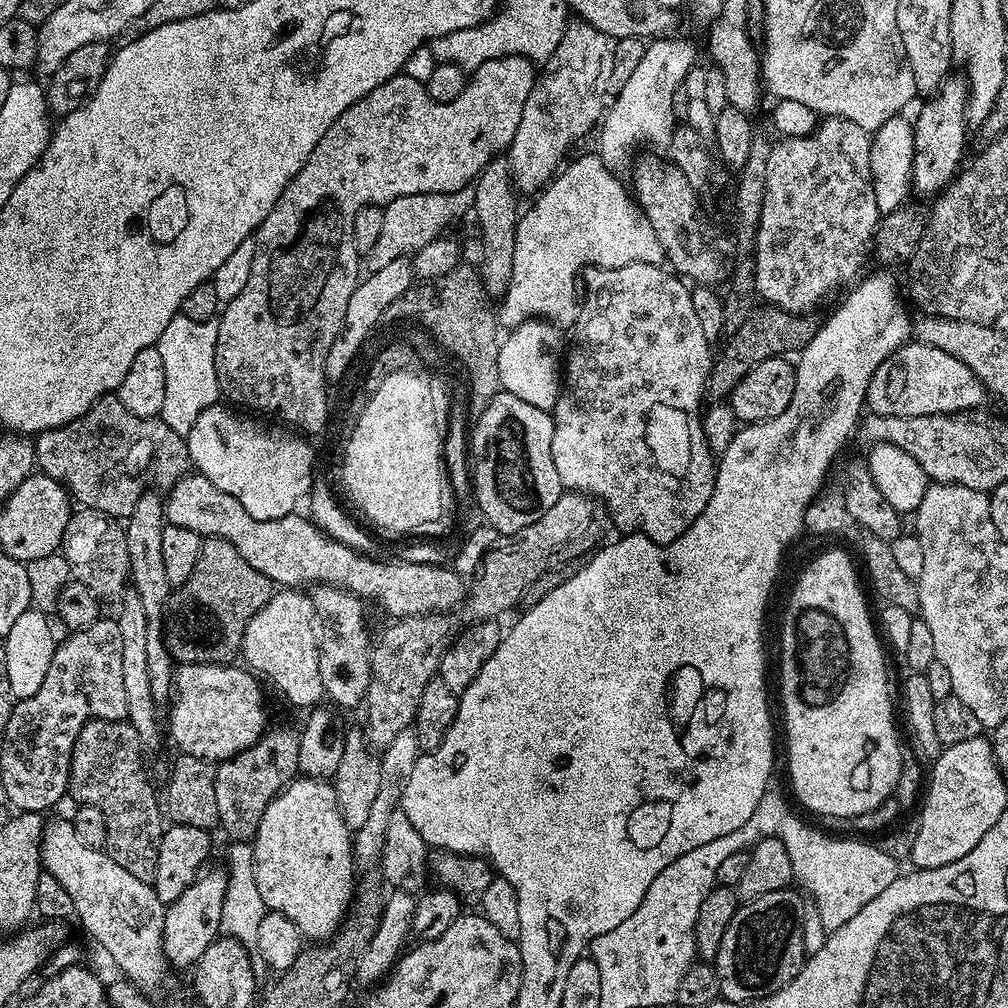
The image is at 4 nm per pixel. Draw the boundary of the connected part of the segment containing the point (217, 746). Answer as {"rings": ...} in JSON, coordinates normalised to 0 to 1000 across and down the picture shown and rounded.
{"rings":[[[233,658],[225,659],[180,659],[173,667],[173,693],[170,695],[169,703],[171,702],[171,711],[167,714],[167,722],[171,725],[171,734],[179,741],[178,745],[185,750],[192,752],[200,752],[201,754],[209,754],[217,756],[226,754],[230,750],[235,750],[240,744],[244,744],[249,738],[258,734],[264,723],[267,721],[266,706],[262,703],[262,687],[258,684],[259,676],[245,662],[237,661],[233,663]]]}

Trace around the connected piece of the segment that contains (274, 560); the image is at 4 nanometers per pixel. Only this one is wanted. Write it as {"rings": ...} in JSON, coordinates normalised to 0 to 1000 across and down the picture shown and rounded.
{"rings":[[[197,470],[182,472],[165,488],[165,516],[170,523],[192,526],[199,534],[215,532],[228,538],[228,542],[232,542],[232,546],[236,546],[236,550],[240,550],[240,554],[244,554],[244,558],[248,558],[256,569],[264,569],[271,580],[294,585],[302,581],[298,579],[330,579],[357,592],[358,596],[370,595],[389,613],[443,608],[451,599],[460,599],[461,572],[447,563],[404,558],[380,560],[368,551],[353,548],[347,542],[333,537],[305,511],[298,511],[271,516],[252,514],[244,510],[244,502],[240,502],[236,494],[224,490],[224,486],[216,486],[208,474]]]}

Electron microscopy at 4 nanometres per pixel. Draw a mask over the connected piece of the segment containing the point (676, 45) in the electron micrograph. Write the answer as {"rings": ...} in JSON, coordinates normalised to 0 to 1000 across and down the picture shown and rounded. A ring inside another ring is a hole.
{"rings":[[[651,38],[639,49],[637,62],[625,73],[621,85],[610,92],[611,99],[602,104],[598,112],[595,131],[594,162],[602,167],[619,167],[632,154],[634,143],[648,143],[655,149],[662,148],[669,126],[666,106],[671,89],[679,86],[679,78],[687,67],[691,66],[690,48],[683,40]]]}

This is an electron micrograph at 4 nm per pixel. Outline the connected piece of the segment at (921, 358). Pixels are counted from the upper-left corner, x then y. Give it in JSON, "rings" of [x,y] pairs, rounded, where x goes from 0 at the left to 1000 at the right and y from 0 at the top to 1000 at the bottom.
{"rings":[[[902,339],[867,367],[859,405],[870,413],[943,413],[975,406],[976,393],[976,380],[950,355],[931,343]]]}

